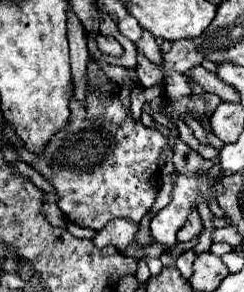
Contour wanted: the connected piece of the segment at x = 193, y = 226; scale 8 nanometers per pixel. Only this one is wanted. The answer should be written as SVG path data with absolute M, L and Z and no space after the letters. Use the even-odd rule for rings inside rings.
M193 210L193 214L189 214L189 218L185 220L185 226L181 226L181 230L177 232L177 240L179 242L189 242L199 232L201 232L201 216L199 216L197 210Z

